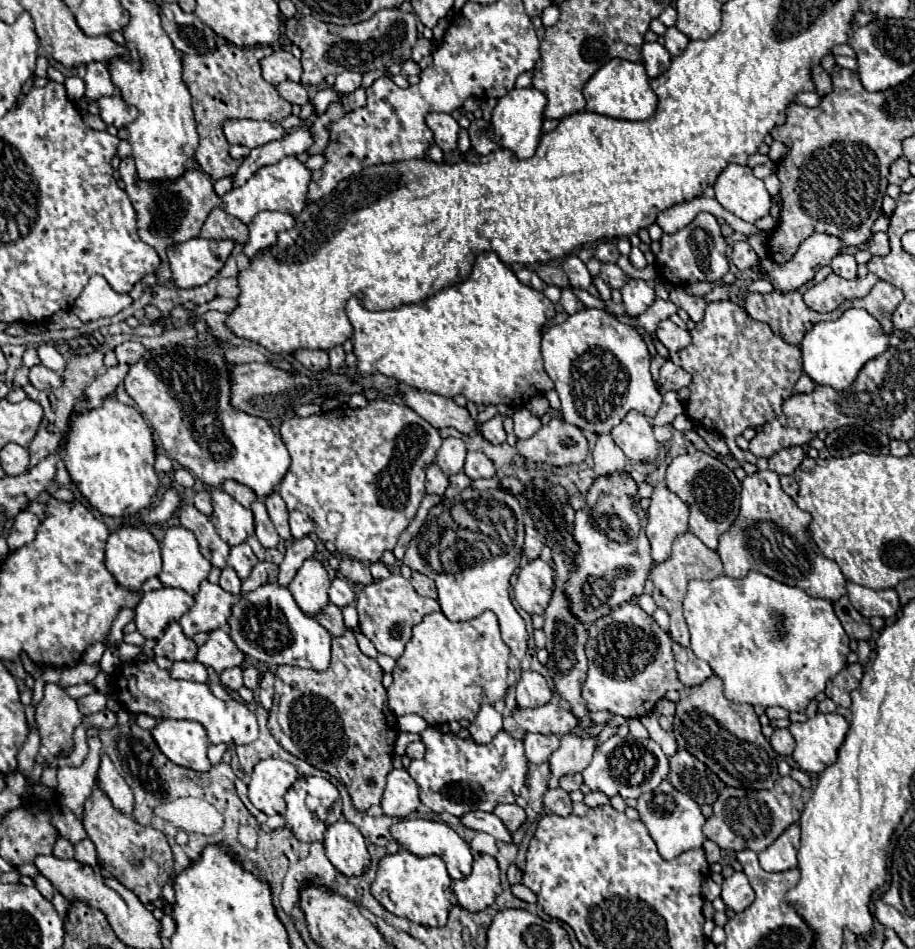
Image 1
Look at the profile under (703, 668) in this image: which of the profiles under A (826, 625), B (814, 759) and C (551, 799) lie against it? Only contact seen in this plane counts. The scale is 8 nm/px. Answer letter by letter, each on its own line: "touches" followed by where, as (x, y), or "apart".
A: touches (701, 660)
B: apart
C: apart

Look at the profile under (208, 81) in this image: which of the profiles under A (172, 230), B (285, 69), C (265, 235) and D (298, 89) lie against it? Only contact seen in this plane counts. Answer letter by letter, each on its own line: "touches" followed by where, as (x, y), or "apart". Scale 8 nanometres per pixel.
A: touches (206, 173)
B: touches (261, 71)
C: apart
D: touches (282, 96)

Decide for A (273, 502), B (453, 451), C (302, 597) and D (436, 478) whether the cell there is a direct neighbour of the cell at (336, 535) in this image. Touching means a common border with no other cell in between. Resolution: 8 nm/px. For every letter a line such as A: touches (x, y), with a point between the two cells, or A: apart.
A: touches (283, 500)
B: touches (437, 450)
C: apart
D: touches (424, 477)

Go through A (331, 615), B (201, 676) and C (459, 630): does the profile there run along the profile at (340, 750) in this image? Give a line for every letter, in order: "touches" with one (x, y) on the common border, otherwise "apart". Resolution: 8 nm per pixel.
A: touches (342, 634)
B: apart
C: touches (387, 702)

